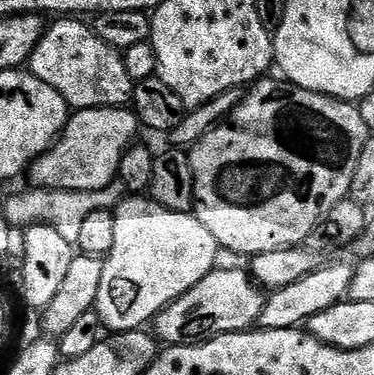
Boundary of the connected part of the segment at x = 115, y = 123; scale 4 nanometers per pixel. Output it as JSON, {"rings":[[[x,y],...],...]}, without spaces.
{"rings":[[[129,107],[76,110],[51,148],[29,166],[28,184],[34,189],[62,189],[80,193],[99,191],[114,184],[126,149],[138,140],[137,129],[137,114]]]}

